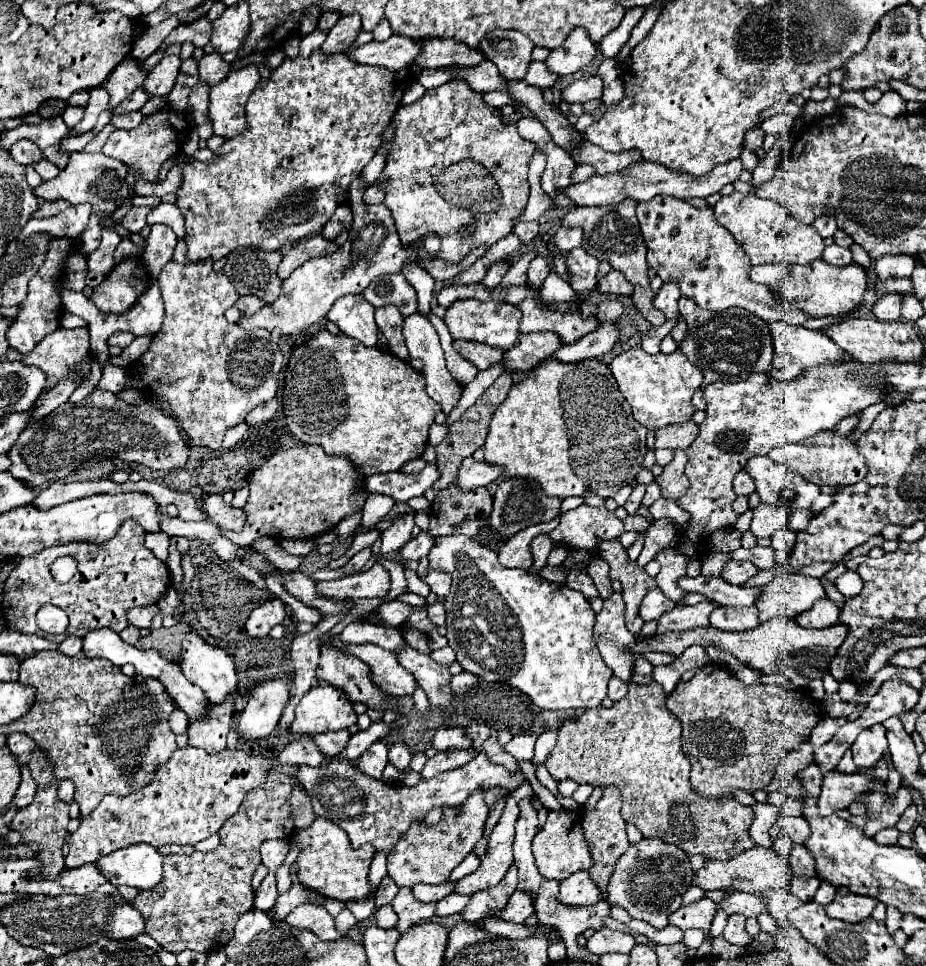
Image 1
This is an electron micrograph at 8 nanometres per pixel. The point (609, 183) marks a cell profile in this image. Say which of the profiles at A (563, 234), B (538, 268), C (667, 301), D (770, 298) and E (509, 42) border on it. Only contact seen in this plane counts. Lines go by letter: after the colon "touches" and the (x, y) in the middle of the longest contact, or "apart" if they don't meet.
A: apart
B: apart
C: apart
D: touches (664, 196)
E: apart

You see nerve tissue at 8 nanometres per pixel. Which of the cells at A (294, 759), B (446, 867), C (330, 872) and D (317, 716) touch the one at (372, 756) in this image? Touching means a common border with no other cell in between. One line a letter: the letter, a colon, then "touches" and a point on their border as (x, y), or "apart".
A: apart
B: apart
C: apart
D: apart

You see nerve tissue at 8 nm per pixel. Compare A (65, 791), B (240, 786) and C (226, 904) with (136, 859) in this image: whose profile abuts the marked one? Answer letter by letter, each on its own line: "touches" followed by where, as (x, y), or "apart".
A: apart
B: touches (124, 847)
C: touches (162, 877)

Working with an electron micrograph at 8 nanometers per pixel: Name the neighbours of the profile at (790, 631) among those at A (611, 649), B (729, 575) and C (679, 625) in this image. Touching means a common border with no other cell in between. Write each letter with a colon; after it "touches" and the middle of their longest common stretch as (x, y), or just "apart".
A: touches (633, 646)
B: apart
C: touches (682, 631)

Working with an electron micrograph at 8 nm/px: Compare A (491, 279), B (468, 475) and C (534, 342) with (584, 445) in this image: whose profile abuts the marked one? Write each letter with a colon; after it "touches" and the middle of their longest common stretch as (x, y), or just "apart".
A: apart
B: touches (494, 466)
C: touches (536, 365)

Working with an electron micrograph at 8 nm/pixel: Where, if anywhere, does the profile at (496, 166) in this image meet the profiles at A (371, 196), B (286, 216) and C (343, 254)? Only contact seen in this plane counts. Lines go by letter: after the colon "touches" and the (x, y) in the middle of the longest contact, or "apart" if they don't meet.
A: touches (383, 189)
B: touches (395, 112)
C: touches (396, 229)

